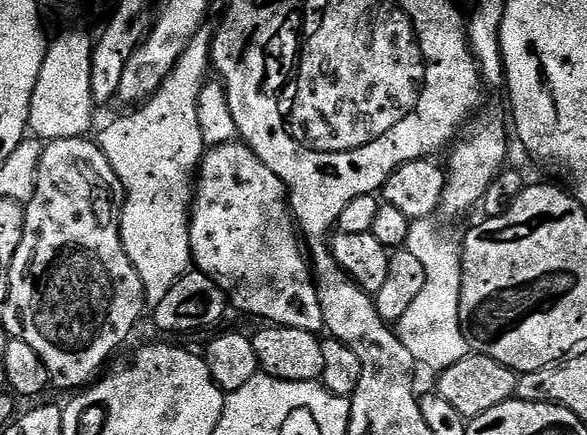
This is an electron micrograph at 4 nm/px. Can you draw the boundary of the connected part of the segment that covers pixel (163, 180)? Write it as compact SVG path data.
M212 30L197 31L159 90L140 104L134 115L107 124L99 138L100 149L121 182L123 249L143 281L149 301L167 297L167 289L191 270L189 217L195 176L207 150L199 129L199 93L207 82L205 74L211 71L213 37Z

